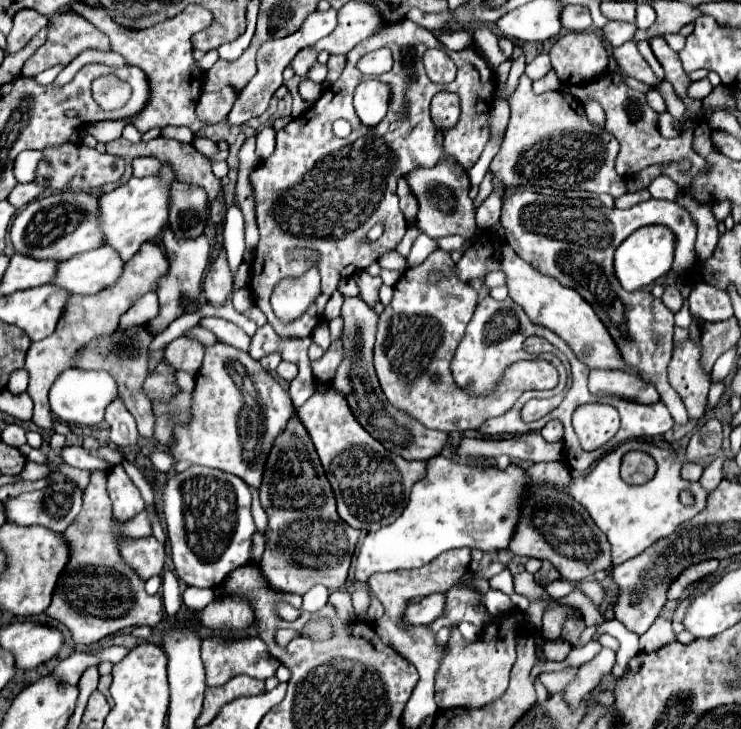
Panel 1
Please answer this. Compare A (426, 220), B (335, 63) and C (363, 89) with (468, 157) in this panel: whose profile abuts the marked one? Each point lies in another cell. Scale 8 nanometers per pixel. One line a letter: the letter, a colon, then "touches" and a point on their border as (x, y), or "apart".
A: touches (435, 164)
B: touches (346, 63)
C: touches (387, 103)

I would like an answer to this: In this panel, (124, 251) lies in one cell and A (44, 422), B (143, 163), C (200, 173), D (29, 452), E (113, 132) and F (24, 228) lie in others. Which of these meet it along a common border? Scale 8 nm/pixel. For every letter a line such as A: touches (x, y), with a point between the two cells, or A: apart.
A: touches (139, 248)
B: touches (150, 176)
C: touches (171, 169)
D: apart
E: apart
F: touches (98, 220)

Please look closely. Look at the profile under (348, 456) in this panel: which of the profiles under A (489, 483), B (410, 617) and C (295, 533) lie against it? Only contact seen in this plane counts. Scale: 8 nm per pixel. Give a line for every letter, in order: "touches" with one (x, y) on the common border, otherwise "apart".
A: touches (405, 505)
B: apart
C: touches (325, 473)

